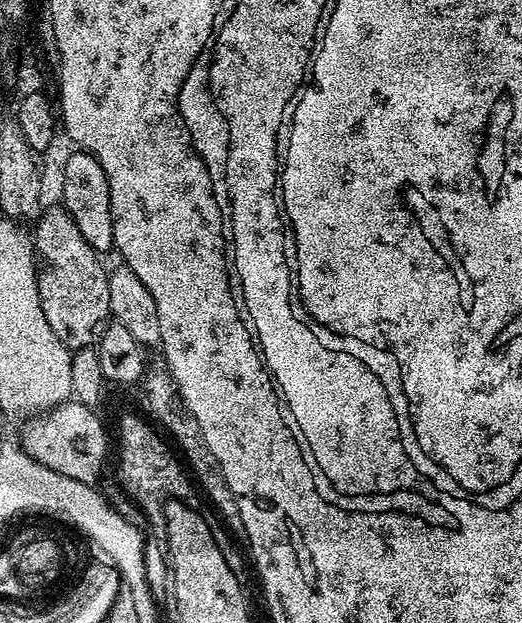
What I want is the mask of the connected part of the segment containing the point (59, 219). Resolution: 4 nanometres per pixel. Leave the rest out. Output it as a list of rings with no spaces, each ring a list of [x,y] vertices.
[[[47,207],[36,217],[37,236],[35,232],[35,252],[40,257],[37,264],[37,289],[39,290],[39,302],[43,306],[43,318],[47,318],[47,326],[63,342],[66,348],[76,350],[96,345],[101,339],[106,321],[110,319],[111,294],[109,293],[109,272],[101,265],[102,257],[83,238],[79,232],[79,226],[69,217],[64,207]]]

